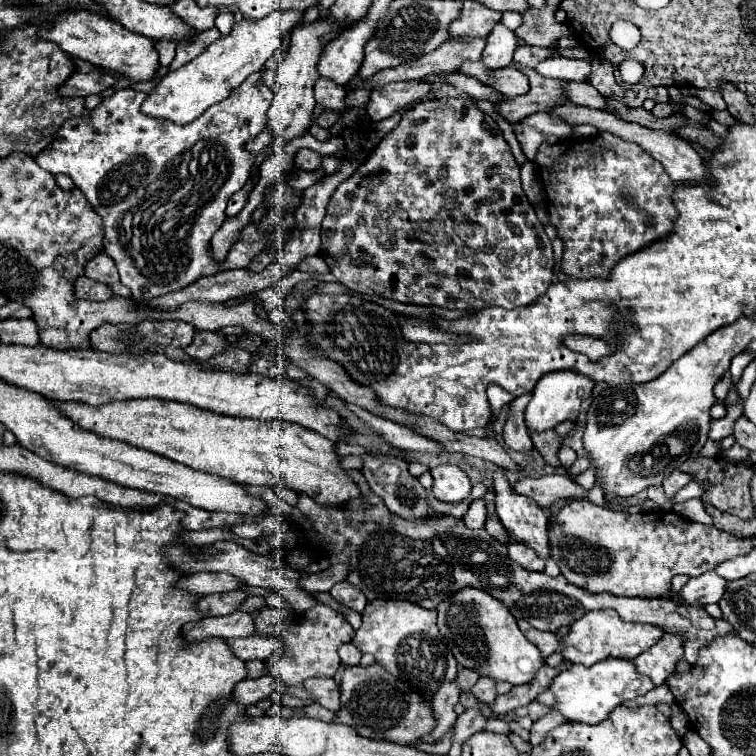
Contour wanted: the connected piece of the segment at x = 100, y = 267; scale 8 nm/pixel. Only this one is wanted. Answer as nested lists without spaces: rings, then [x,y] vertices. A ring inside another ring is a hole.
[[[105,253],[95,255],[95,257],[85,265],[85,275],[87,275],[89,279],[95,279],[95,281],[101,281],[101,283],[107,283],[107,285],[113,285],[113,283],[119,281],[117,267],[115,267],[113,259],[109,259],[109,255],[105,255]]]

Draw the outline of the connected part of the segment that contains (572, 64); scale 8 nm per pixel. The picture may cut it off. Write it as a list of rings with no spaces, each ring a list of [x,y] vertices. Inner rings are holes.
[[[553,55],[535,67],[539,75],[559,81],[583,81],[589,69],[591,69],[589,59],[567,59],[561,55]]]

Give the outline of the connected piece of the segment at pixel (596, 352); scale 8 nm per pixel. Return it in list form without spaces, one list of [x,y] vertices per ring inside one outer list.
[[[571,335],[565,339],[565,345],[573,351],[581,351],[585,353],[589,359],[599,359],[603,355],[609,355],[615,347],[609,345],[603,339],[595,339],[595,337],[587,337],[587,335]]]

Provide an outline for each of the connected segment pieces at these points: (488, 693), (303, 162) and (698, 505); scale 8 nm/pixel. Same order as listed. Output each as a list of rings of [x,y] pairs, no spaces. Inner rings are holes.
[[[481,677],[481,679],[471,687],[471,693],[473,693],[481,703],[493,703],[493,699],[497,697],[495,681],[493,681],[493,679],[487,679],[487,677]]]
[[[301,149],[295,155],[295,165],[303,171],[317,171],[321,167],[321,157],[317,153],[313,153],[311,149]]]
[[[690,499],[689,501],[678,503],[677,514],[693,522],[713,525],[713,520],[705,511],[703,502],[700,499]]]

